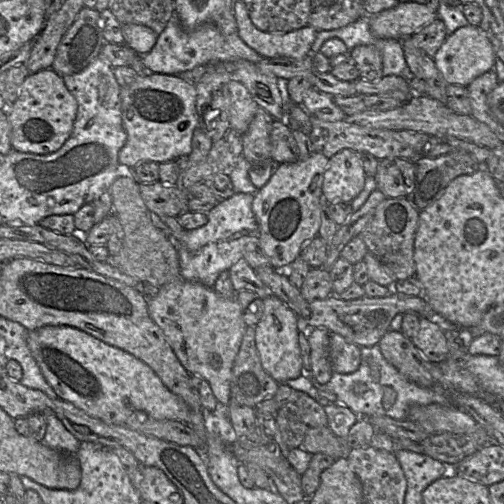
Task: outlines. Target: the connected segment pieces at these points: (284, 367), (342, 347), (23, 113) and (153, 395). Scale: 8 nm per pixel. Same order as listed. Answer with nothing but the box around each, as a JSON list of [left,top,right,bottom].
[[254,294,303,383],[329,333,361,374],[8,69,78,155],[27,325,190,426]]

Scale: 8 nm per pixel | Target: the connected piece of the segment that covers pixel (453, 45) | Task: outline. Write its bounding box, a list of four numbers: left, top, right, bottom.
[433,25,497,87]

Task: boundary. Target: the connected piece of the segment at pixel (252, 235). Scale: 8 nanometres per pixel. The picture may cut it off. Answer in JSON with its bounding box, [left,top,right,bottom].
[178,154,260,288]

